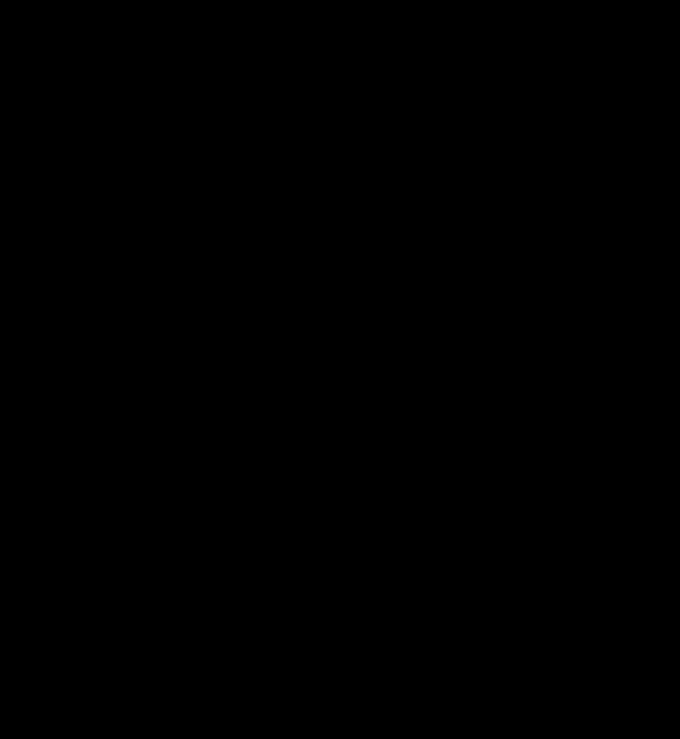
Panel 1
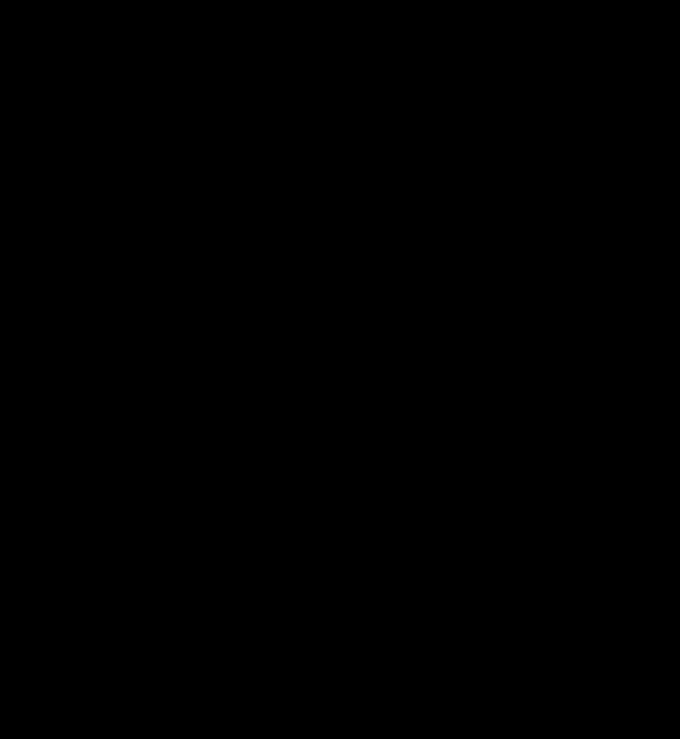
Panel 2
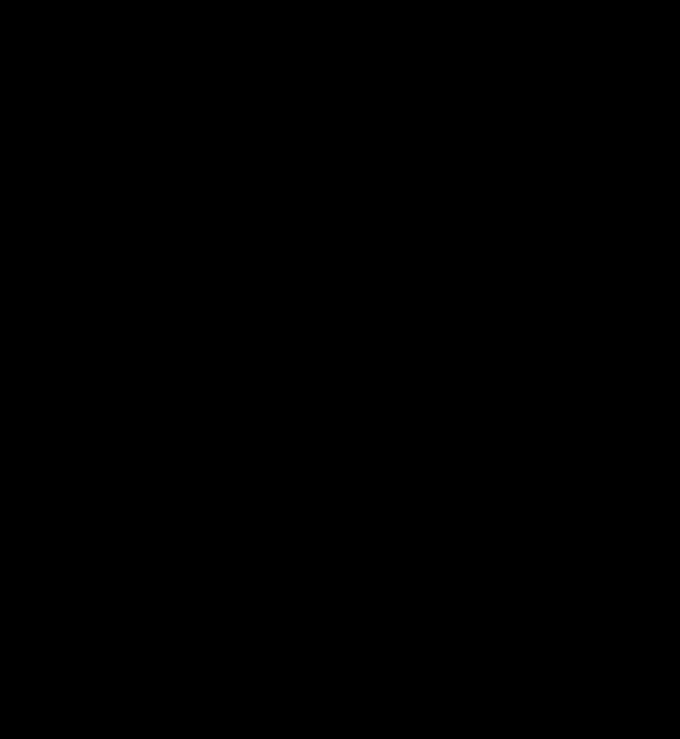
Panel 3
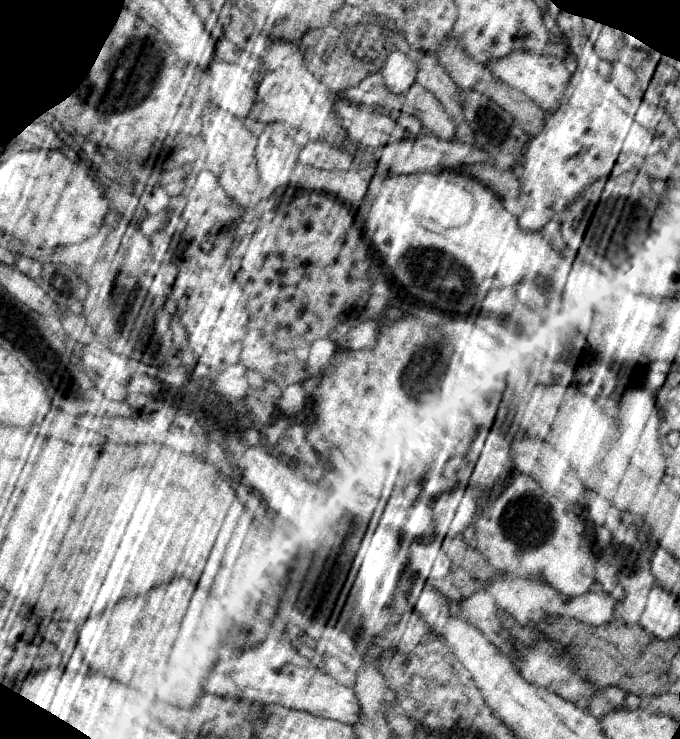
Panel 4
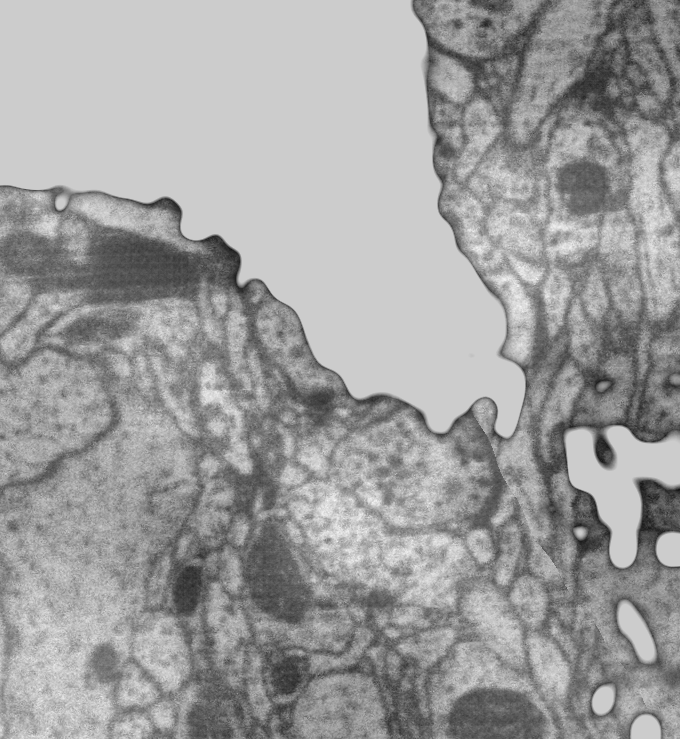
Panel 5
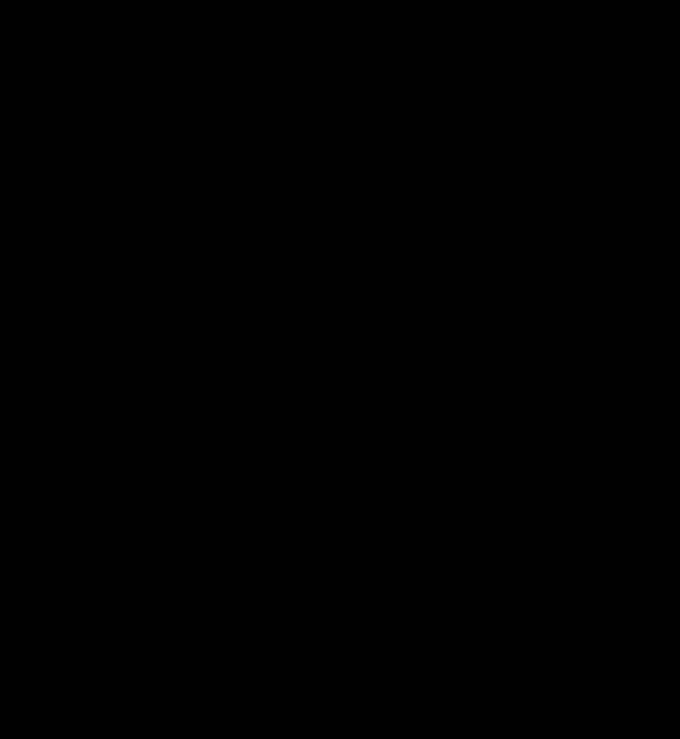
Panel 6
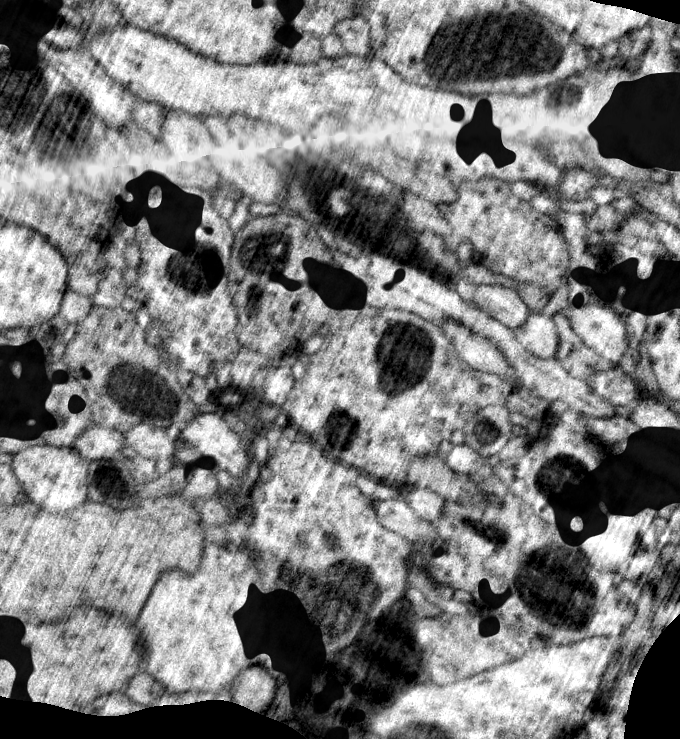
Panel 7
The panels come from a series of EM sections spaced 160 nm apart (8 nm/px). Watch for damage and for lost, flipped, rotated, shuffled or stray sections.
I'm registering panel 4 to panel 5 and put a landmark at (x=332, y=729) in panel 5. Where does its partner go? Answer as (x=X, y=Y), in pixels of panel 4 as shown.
(x=42, y=207)

